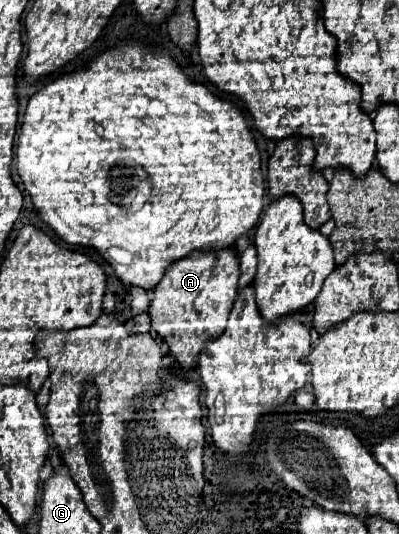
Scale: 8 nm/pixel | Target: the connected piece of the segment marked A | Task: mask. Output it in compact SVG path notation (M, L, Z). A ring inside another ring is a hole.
M233 250L193 252L191 256L171 264L165 272L163 280L151 294L151 334L159 336L169 346L169 354L181 370L193 368L203 352L203 344L225 332L227 316L233 308L237 290L239 258Z

